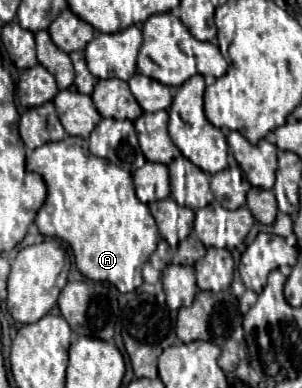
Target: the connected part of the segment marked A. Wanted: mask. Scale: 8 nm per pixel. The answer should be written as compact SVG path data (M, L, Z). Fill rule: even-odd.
M65 137L57 143L45 143L35 149L27 159L27 171L39 173L47 185L47 199L37 211L35 225L39 233L45 237L59 237L67 241L75 253L75 265L81 275L91 281L107 281L115 285L121 293L135 291L143 279L141 269L149 255L155 251L159 241L159 231L155 219L145 203L141 203L135 195L135 187L131 173L123 171L115 163L93 157L87 149L87 141L81 137Z

